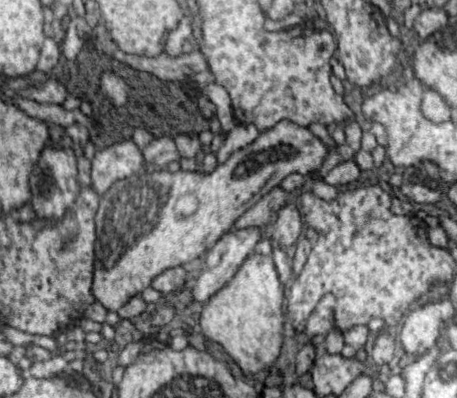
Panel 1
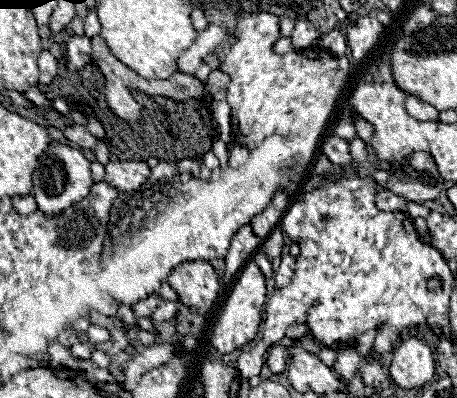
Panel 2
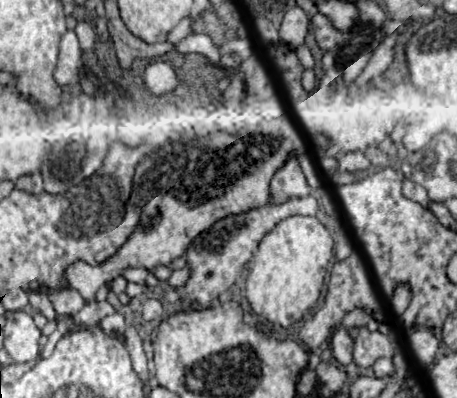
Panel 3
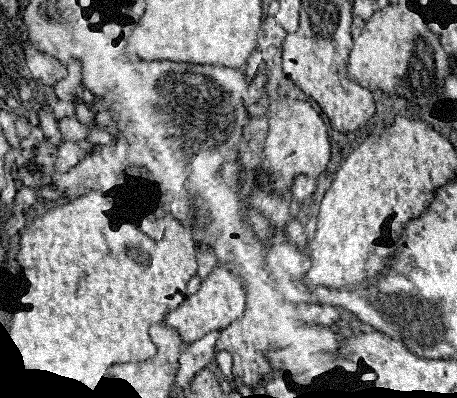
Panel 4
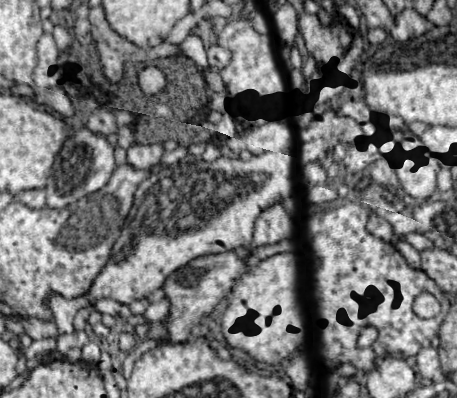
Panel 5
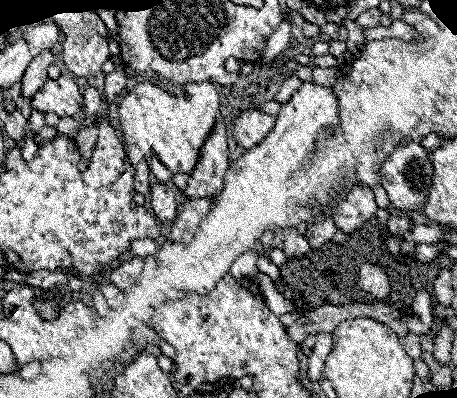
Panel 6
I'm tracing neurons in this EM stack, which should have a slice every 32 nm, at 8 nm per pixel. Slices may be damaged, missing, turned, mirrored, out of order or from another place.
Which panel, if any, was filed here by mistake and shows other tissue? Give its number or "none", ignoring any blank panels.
4

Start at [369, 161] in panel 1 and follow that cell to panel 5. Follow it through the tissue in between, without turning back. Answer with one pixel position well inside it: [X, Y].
[313, 171]

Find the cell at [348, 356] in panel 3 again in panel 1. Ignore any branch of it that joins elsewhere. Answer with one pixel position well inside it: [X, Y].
[305, 358]

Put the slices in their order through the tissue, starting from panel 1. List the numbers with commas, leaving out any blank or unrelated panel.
1, 6, 2, 5, 3

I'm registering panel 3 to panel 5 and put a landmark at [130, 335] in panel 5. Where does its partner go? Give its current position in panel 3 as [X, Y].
[156, 303]

